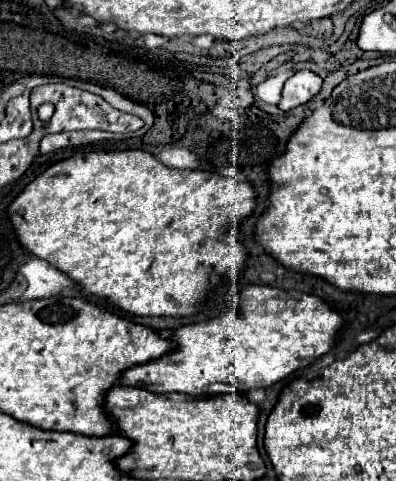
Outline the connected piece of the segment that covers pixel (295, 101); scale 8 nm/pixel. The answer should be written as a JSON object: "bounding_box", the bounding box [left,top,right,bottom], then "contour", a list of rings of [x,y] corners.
{"bounding_box":[279,70,323,112],"contour":[[[311,70],[295,72],[285,82],[283,98],[281,98],[279,108],[283,112],[289,112],[289,110],[293,110],[293,108],[297,108],[301,104],[307,104],[321,90],[321,84],[323,84],[323,80],[317,74],[313,74]]]}

